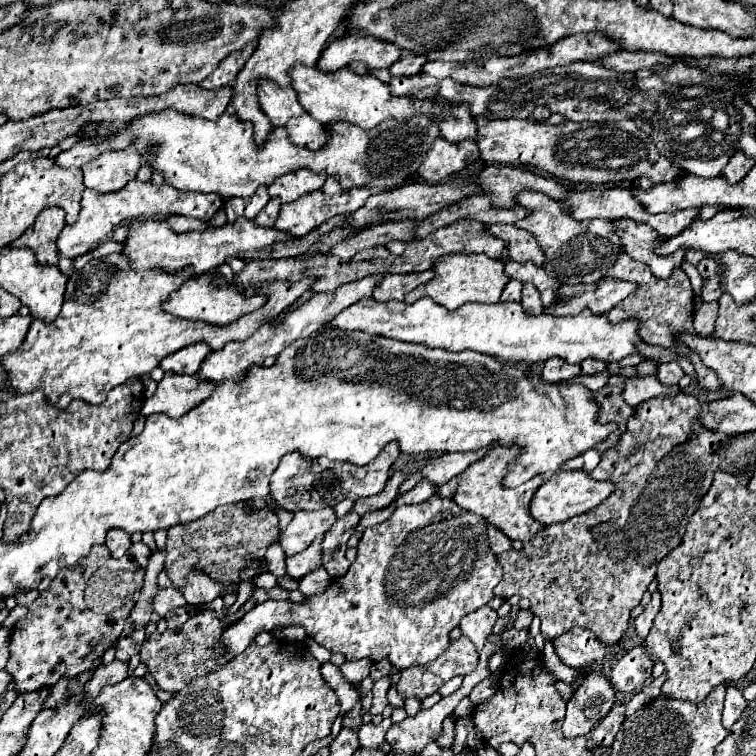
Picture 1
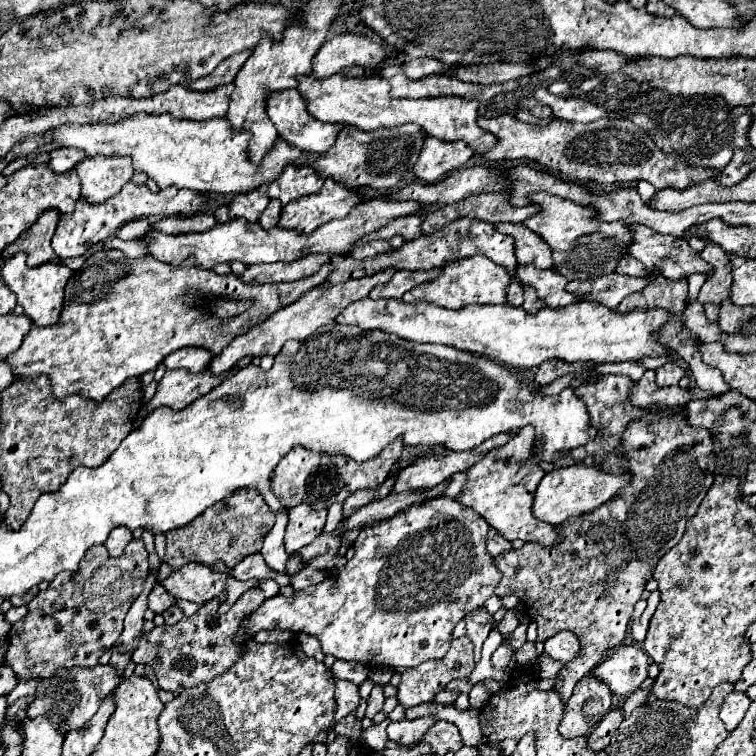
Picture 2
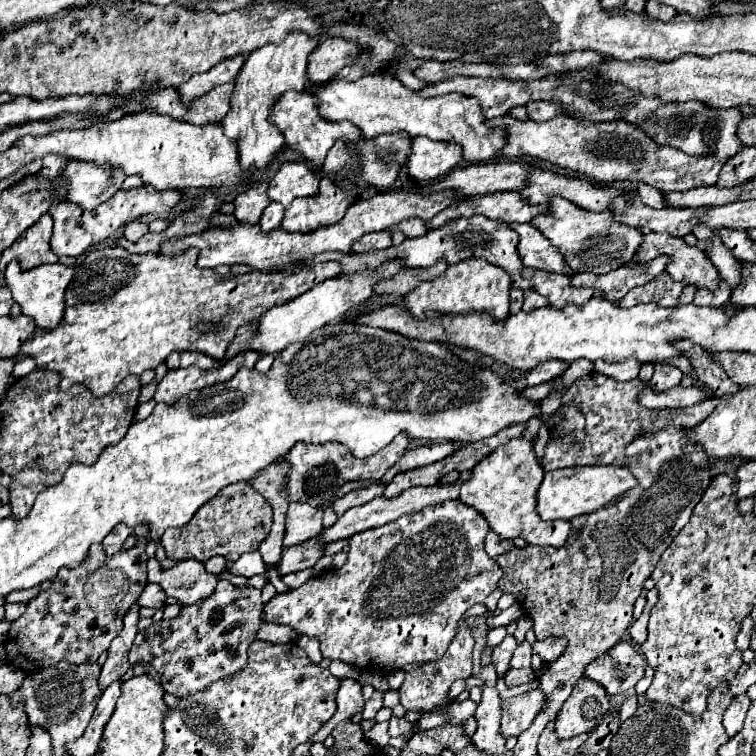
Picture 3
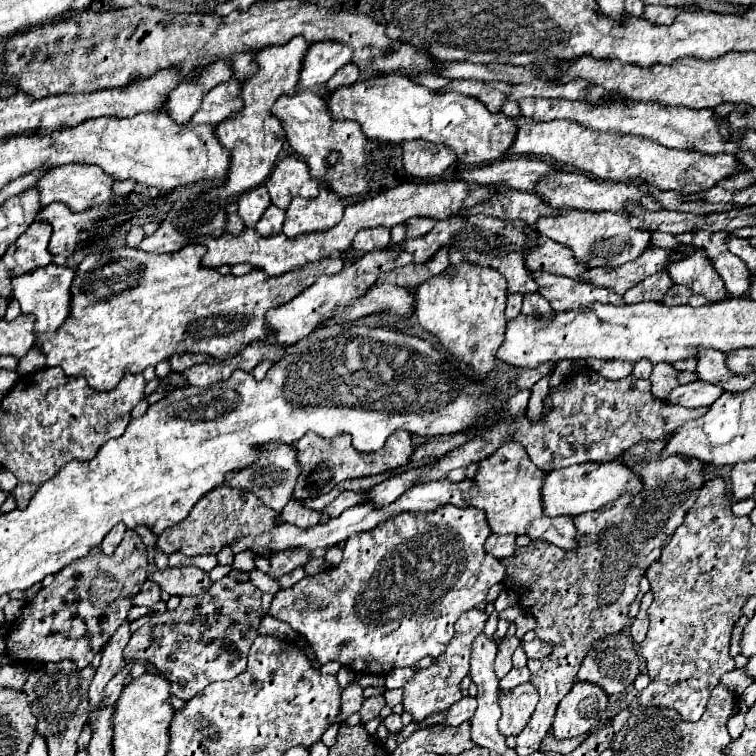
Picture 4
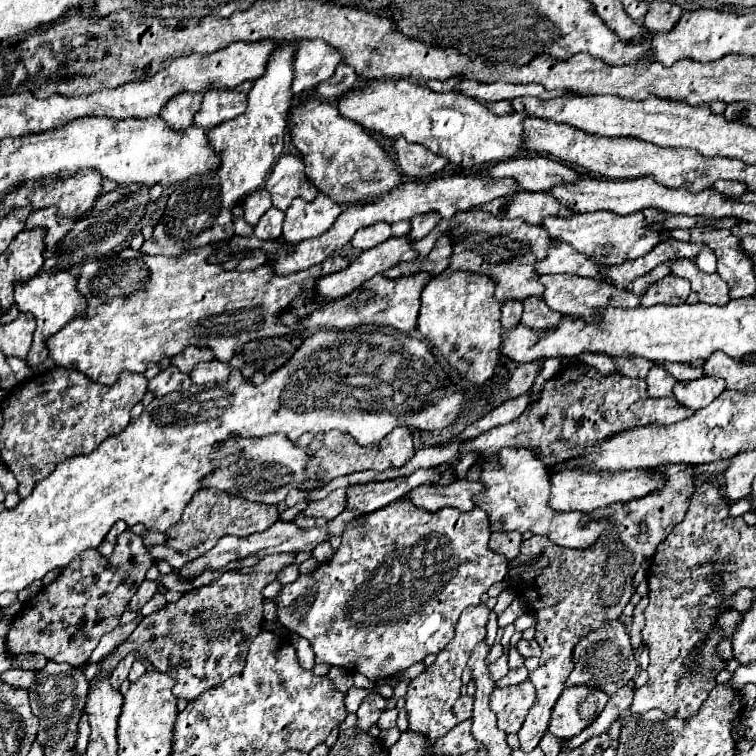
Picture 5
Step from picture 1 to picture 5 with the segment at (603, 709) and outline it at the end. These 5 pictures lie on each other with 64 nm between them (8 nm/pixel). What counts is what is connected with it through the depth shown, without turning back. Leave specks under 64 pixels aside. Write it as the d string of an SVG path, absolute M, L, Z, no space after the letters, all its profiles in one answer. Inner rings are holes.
M574 686L566 688L552 708L548 732L556 738L572 738L590 726L600 710L606 706L608 696L598 688Z

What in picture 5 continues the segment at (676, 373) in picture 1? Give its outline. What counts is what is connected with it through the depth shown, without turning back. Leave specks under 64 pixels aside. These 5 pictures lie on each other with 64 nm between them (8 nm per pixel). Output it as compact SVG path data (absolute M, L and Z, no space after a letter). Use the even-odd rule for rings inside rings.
M660 366L650 368L650 372L646 376L646 386L648 386L650 396L674 396L674 392L672 392L674 384L676 384L676 378Z

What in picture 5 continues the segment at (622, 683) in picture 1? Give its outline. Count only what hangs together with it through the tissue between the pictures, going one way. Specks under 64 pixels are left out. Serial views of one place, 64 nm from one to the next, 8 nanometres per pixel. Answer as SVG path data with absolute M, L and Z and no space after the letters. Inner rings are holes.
M612 620L612 624L604 624L604 628L598 628L596 632L582 636L580 644L576 644L572 652L572 662L574 662L574 670L564 682L564 688L586 684L590 688L600 688L608 696L618 688L626 686L634 678L638 668L630 646L630 638L626 634L626 626L620 620Z

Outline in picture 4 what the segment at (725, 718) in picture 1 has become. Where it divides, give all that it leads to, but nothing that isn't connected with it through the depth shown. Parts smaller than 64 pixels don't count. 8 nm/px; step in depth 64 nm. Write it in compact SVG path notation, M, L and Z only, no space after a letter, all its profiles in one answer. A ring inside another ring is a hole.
M740 702L728 720L728 732L730 732L732 740L736 740L744 732L744 714L746 714L746 706Z

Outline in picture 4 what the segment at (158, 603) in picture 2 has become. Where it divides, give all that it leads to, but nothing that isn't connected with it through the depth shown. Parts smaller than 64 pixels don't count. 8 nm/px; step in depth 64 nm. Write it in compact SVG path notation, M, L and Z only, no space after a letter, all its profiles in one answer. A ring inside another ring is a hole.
M146 580L142 590L134 596L134 606L152 606L160 600L160 586L152 580Z

